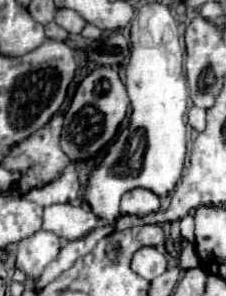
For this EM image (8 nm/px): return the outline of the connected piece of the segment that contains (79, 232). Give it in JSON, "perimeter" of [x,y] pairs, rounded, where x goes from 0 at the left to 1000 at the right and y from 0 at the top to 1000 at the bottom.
{"perimeter":[[[239,689],[221,703],[195,703],[195,777],[221,777],[292,811],[363,804],[381,784],[416,777],[434,757],[434,736],[363,696],[319,689]]]}

